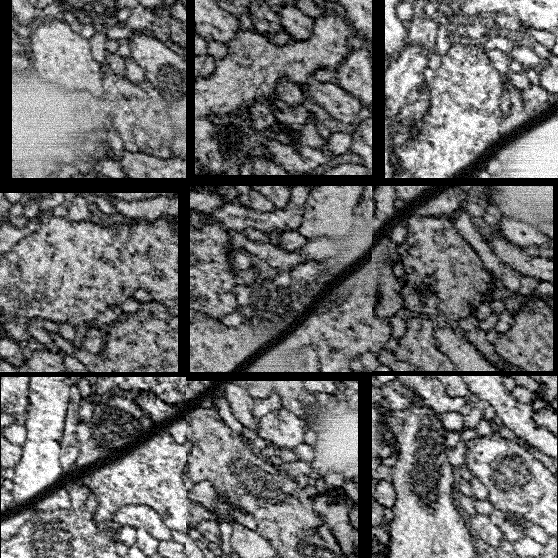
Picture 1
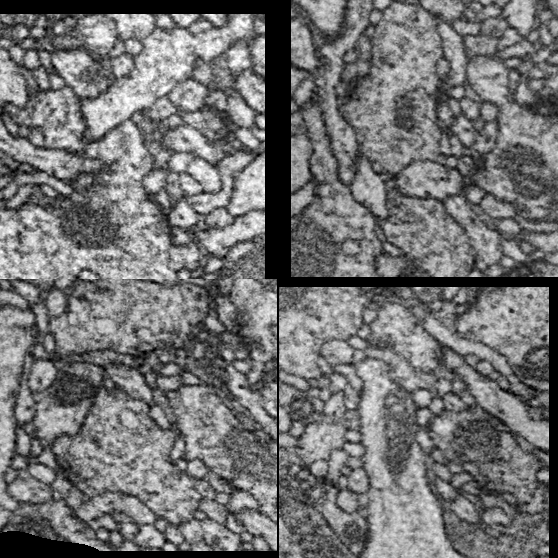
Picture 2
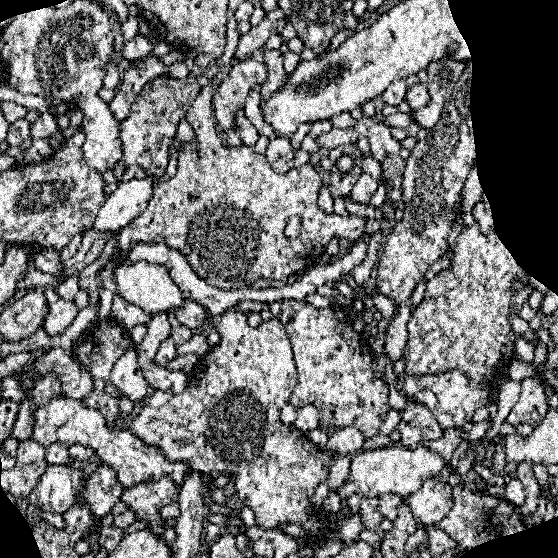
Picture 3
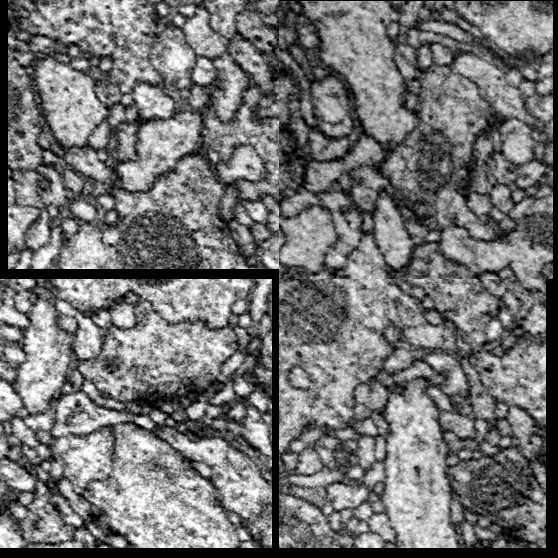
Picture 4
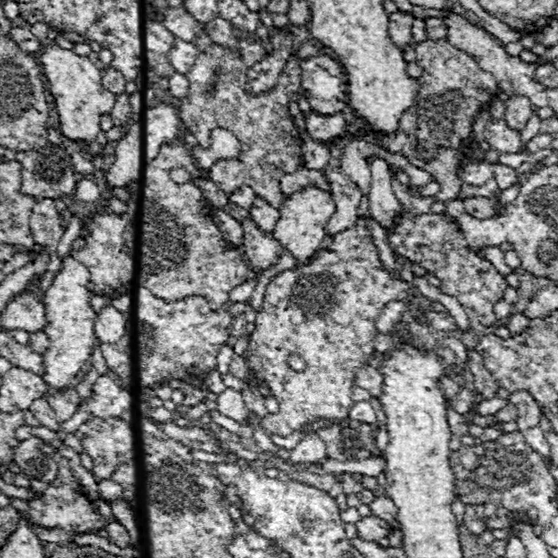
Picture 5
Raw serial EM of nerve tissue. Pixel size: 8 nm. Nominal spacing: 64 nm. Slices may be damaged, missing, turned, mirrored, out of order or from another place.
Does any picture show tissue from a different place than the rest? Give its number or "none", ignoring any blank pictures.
none

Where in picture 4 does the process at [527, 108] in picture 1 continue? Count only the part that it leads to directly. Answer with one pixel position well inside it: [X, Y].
[543, 109]

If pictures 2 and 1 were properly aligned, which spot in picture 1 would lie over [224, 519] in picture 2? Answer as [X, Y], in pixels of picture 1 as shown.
[226, 545]

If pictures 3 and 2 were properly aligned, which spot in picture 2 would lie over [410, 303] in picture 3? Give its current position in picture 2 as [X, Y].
[162, 410]

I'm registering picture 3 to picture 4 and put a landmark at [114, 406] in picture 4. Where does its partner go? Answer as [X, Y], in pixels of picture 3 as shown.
[395, 390]

